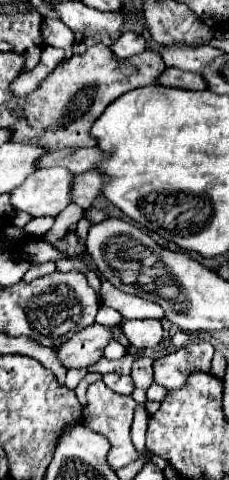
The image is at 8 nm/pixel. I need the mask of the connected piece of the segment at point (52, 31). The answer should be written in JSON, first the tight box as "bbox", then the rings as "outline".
{"bbox":[41,18,75,60],"outline":[[[43,18],[41,24],[41,40],[43,44],[55,46],[55,48],[63,48],[65,50],[65,60],[68,60],[73,55],[73,42],[75,42],[75,34],[57,18]]]}

